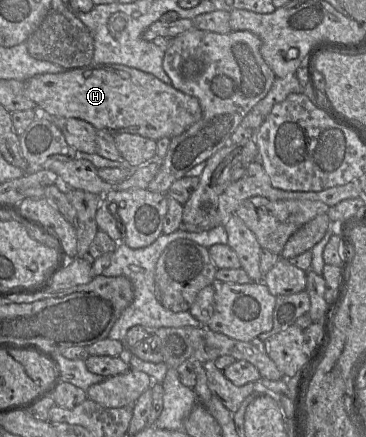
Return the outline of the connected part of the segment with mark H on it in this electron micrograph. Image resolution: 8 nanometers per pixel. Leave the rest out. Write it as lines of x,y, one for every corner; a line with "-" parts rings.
93,64
82,68
67,69
56,74
41,74
24,81
26,96
36,104
36,109
49,117
78,118
95,129
113,136
120,133
137,134
152,140
173,138
201,118
199,100
172,85
165,84
154,75
121,64

